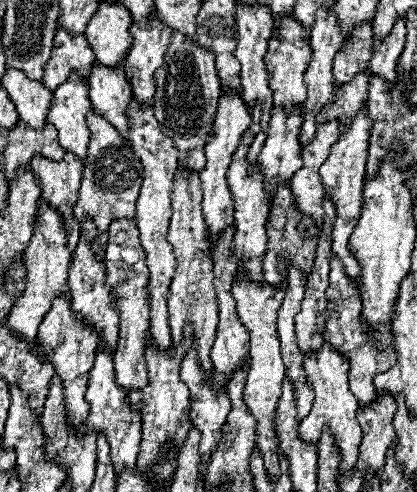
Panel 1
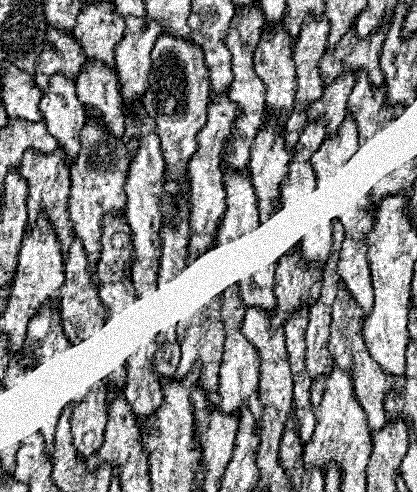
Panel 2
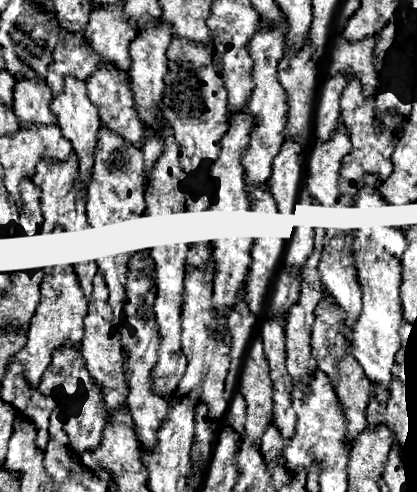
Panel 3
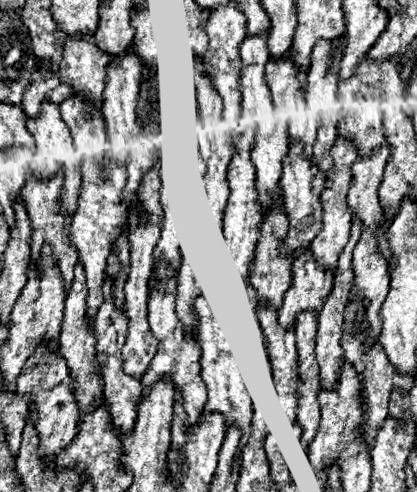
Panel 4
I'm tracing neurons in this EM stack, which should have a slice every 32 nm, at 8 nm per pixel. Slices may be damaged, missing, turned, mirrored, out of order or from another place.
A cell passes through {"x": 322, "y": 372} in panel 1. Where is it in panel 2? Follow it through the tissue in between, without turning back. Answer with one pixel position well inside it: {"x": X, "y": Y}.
{"x": 344, "y": 436}

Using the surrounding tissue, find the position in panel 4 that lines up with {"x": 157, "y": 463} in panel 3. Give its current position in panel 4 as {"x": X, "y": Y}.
{"x": 136, "y": 436}

